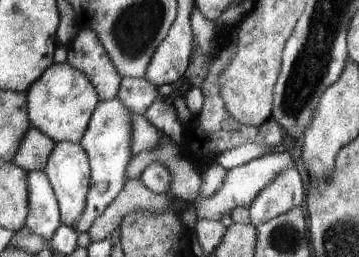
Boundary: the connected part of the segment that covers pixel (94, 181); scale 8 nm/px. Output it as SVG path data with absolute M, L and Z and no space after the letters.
M117 97L101 101L95 107L85 134L81 137L79 144L85 149L90 166L90 187L84 211L74 226L78 235L88 232L95 219L107 210L129 180L124 174L127 163L133 156L130 151L131 115L133 113Z

